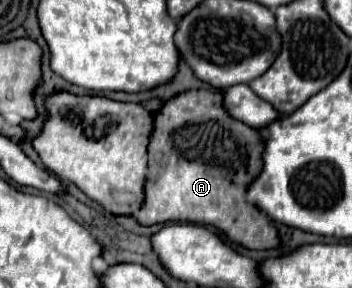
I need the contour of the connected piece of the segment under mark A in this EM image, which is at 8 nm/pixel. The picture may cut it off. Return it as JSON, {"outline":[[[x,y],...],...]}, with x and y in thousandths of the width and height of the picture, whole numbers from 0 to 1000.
{"outline":[[[594,309],[520,316],[503,337],[480,344],[435,399],[435,455],[423,469],[418,503],[423,580],[418,580],[412,684],[401,726],[378,740],[378,760],[395,781],[435,781],[435,774],[594,781],[634,802],[651,837],[679,844],[702,865],[776,865],[793,851],[787,795],[759,760],[759,747],[747,747],[724,712],[702,705],[690,670],[696,649],[741,587],[736,559],[747,510],[736,462],[707,434],[696,434],[696,476],[690,476],[690,427],[634,385],[622,330],[628,316],[594,316]]]}

